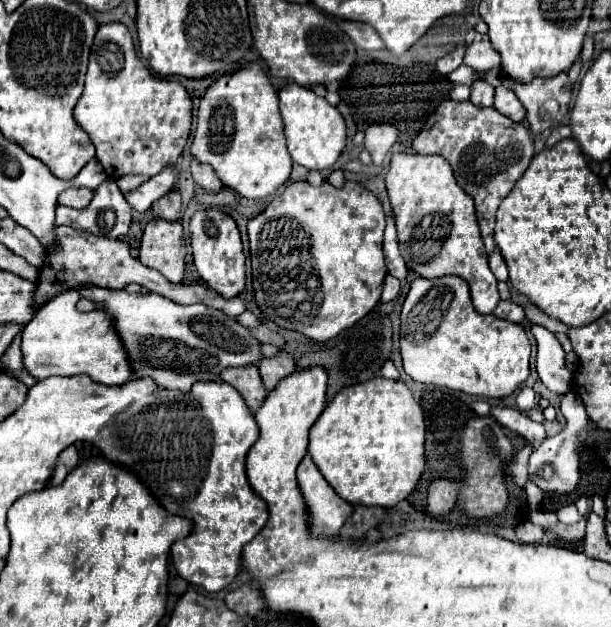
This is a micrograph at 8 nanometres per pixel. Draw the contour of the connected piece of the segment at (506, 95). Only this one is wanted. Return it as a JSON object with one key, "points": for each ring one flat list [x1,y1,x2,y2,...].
{"points":[[498,85,496,87,494,109,498,109,502,115,506,115,508,119,512,119,516,123,524,121,524,107,520,105,518,97,514,95,514,91,508,85]]}

